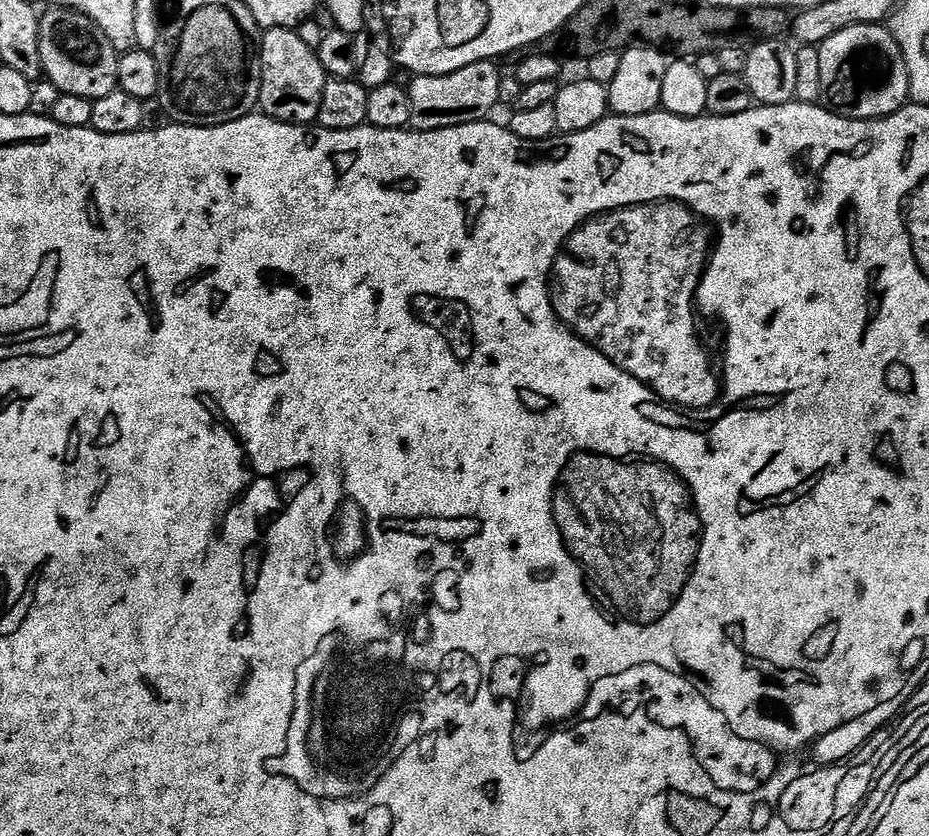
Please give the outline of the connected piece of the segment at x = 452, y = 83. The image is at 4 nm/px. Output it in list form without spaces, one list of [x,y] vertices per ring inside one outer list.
[[[483,60],[470,66],[462,66],[462,70],[454,70],[454,74],[413,75],[412,84],[407,85],[410,94],[411,127],[418,132],[429,132],[489,119],[493,115],[491,112],[500,104],[502,72],[501,69],[496,69],[496,66],[491,60]]]

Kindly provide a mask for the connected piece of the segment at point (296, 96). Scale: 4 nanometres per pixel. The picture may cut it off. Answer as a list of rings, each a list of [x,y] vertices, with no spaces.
[[[270,28],[260,37],[260,69],[262,86],[260,87],[259,111],[271,120],[281,120],[283,124],[315,125],[318,110],[322,106],[322,90],[330,77],[322,70],[322,62],[316,56],[315,48],[306,46],[302,38],[291,28]]]

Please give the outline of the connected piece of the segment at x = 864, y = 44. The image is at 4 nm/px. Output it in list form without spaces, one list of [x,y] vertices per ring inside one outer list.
[[[859,24],[850,26],[846,30],[838,30],[834,38],[826,38],[826,42],[819,45],[820,57],[822,58],[822,100],[831,111],[837,112],[839,116],[845,116],[851,120],[881,120],[887,116],[892,116],[899,108],[904,107],[910,100],[910,74],[906,70],[906,58],[894,38],[891,27],[879,24]]]

